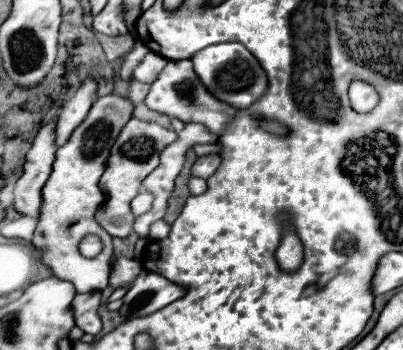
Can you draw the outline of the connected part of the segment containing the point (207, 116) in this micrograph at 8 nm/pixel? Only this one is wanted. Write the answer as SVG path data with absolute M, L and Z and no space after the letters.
M168 61L166 69L160 73L160 77L152 83L150 93L146 97L146 105L158 113L164 113L168 117L180 119L184 123L202 123L206 125L212 133L220 135L226 127L226 123L234 117L236 109L232 109L230 105L214 99L204 85L200 83L200 79L196 77L194 69L192 69L192 61Z

